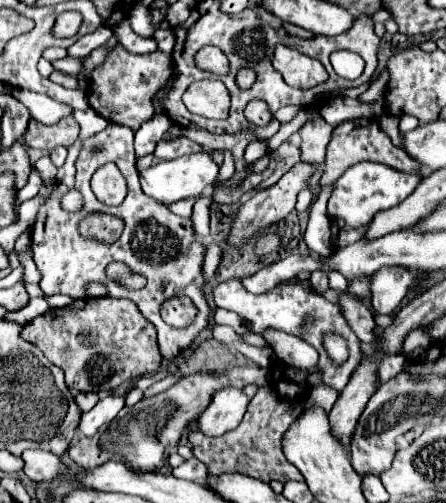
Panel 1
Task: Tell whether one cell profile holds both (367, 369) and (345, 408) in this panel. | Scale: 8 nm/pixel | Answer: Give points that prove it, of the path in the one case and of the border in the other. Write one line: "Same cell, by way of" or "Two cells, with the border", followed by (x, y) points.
Same cell, by way of (344, 404)

